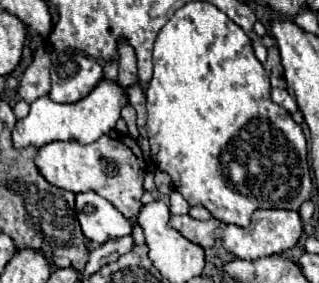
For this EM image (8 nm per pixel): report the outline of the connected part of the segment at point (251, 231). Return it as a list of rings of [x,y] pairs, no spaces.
[[[256,210],[252,214],[252,224],[248,228],[240,228],[234,224],[228,224],[224,228],[222,236],[222,246],[226,252],[240,260],[256,260],[264,256],[274,256],[282,254],[284,250],[290,250],[296,246],[298,238],[302,236],[302,222],[298,212],[292,210]]]

